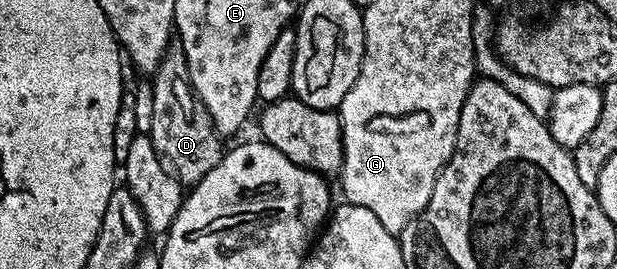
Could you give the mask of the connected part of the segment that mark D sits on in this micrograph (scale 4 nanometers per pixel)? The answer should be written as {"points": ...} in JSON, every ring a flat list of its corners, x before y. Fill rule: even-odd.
{"points":[[178,39,172,40,166,47,162,63,158,63,156,72,151,74,152,81,152,114,146,117,146,133,151,137,158,155,163,159,164,164,172,170,172,173,179,179,181,185,191,187,197,185,224,157,226,145,223,145,222,134,214,127,206,107,198,100,192,85,188,81,190,71,186,67,186,51]]}

